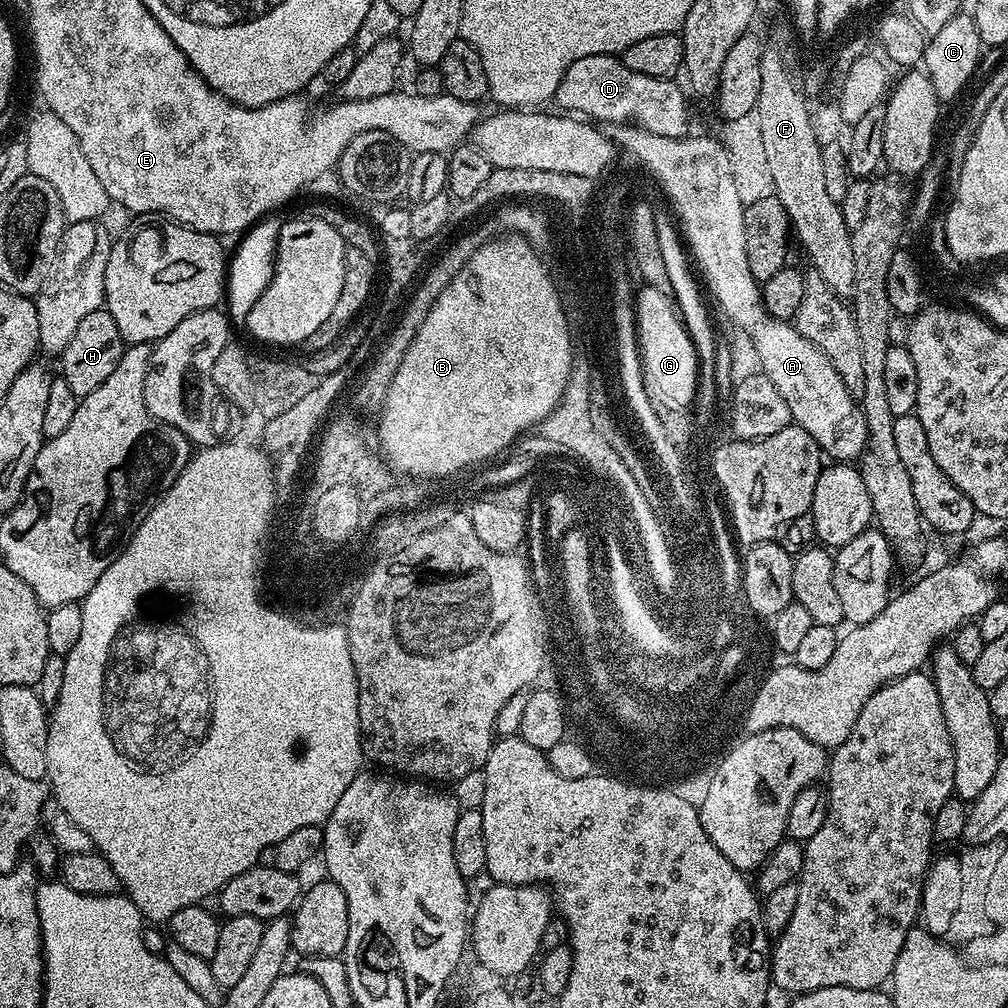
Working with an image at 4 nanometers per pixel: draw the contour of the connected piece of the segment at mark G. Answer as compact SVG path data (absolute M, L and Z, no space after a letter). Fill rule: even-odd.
M649 287L639 290L635 316L639 358L649 398L661 409L669 408L672 412L680 412L684 408L685 411L696 397L696 351L683 319L678 315L669 293Z

